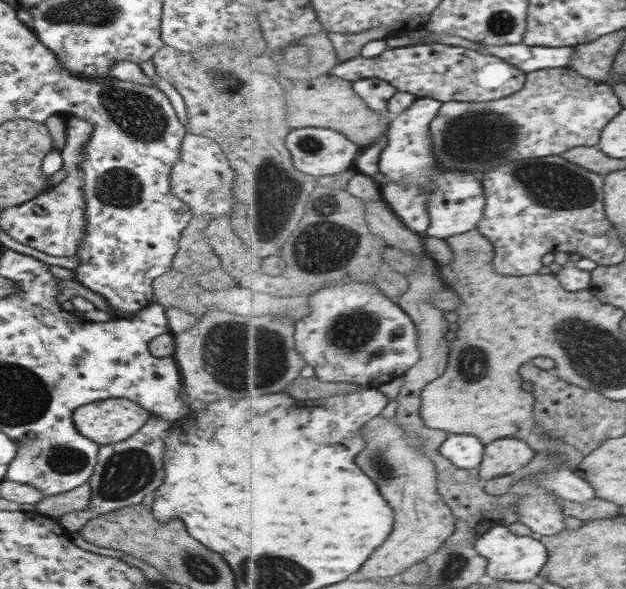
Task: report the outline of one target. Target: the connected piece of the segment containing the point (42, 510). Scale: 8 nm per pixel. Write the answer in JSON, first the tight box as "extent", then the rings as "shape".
{"extent":[34,481,90,520],"shape":[[[84,481],[83,485],[79,485],[79,487],[63,493],[45,496],[39,503],[35,504],[34,511],[57,520],[63,514],[72,511],[88,510],[89,498],[90,488],[88,481]]]}

